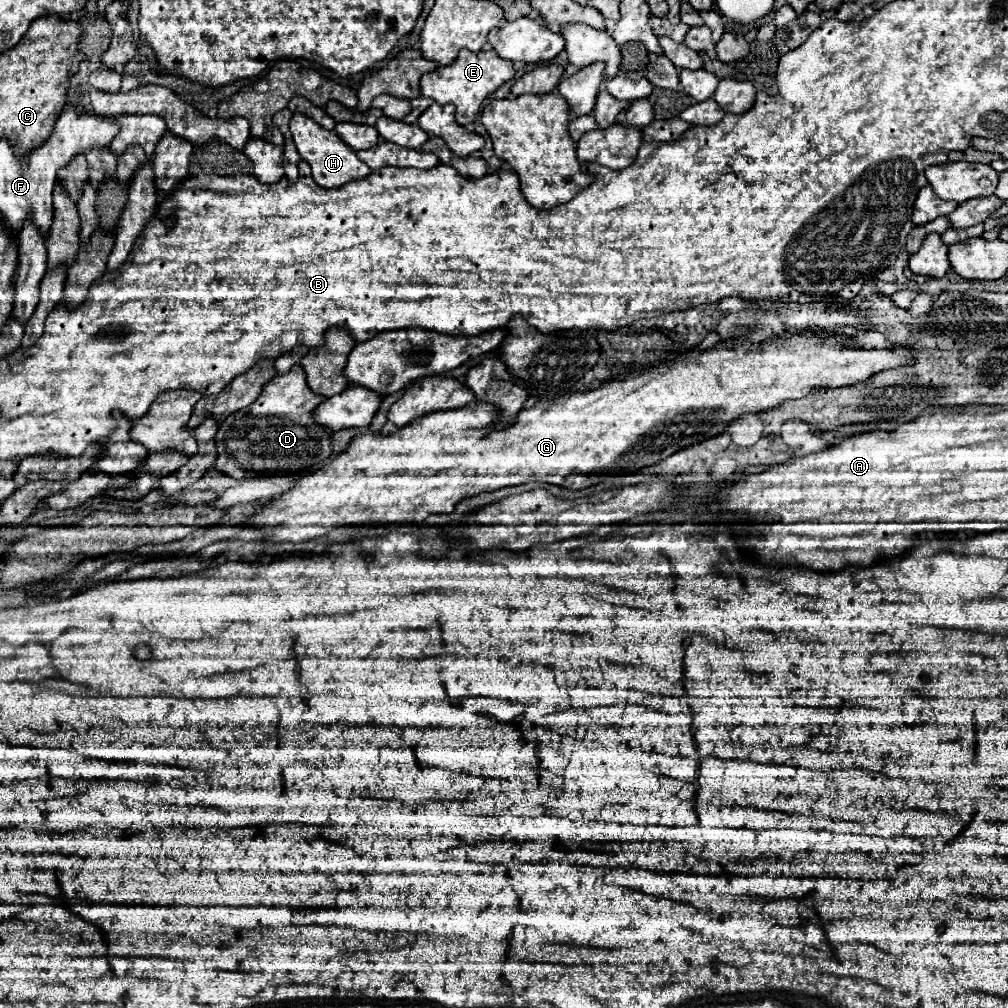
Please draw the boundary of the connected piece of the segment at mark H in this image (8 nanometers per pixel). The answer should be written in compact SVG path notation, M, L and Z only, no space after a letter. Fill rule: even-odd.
M294 114L290 120L290 132L292 132L292 138L296 142L298 154L310 164L312 176L314 176L318 186L322 186L326 190L342 188L350 180L358 180L358 178L364 178L370 174L370 168L356 156L356 152L348 144L344 144L336 136L334 130L324 130L320 124L310 120L308 116Z

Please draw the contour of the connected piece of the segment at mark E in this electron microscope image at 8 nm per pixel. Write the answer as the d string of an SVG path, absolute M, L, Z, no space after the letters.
M460 50L458 58L450 66L440 66L434 72L428 72L420 78L422 94L436 100L438 104L454 104L456 106L456 122L466 126L476 120L482 110L482 102L488 94L492 94L506 80L514 78L514 66L510 60L500 58L494 50Z

